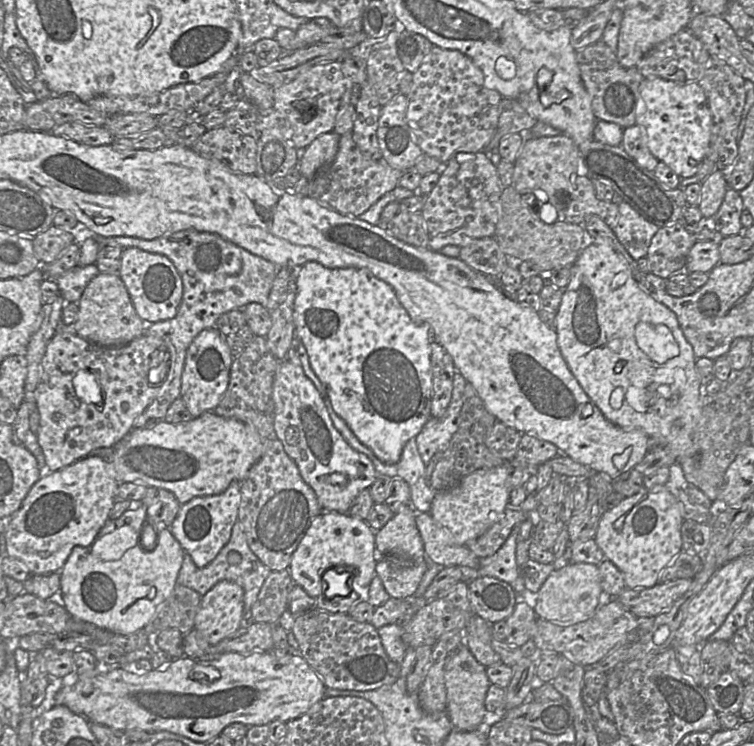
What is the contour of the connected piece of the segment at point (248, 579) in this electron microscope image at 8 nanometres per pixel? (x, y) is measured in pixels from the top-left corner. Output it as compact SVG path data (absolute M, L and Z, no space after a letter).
M237 521L232 528L232 534L228 543L205 567L197 567L191 556L184 551L184 560L177 577L177 584L191 588L203 596L220 581L235 582L244 591L244 623L251 623L251 608L258 597L262 585L271 572L252 552L241 523Z

